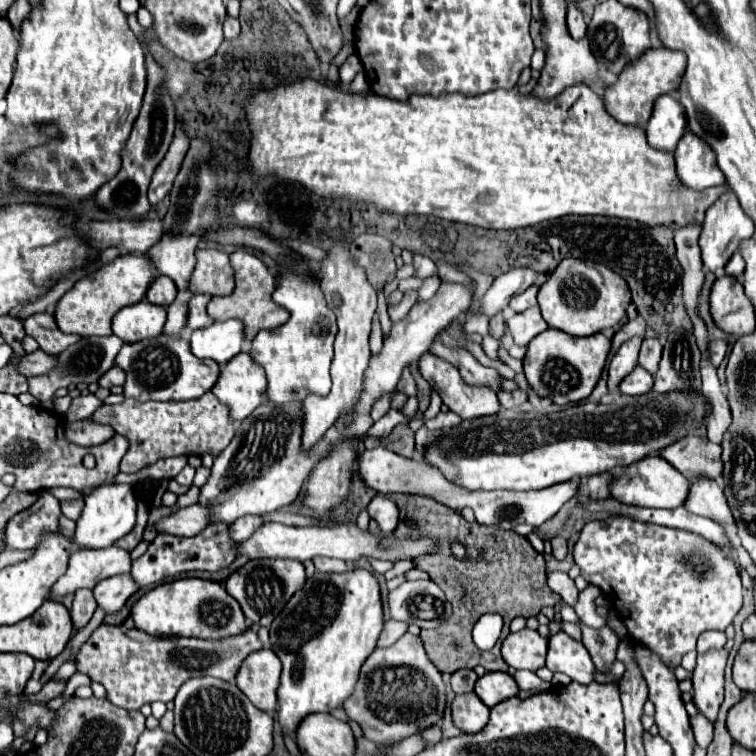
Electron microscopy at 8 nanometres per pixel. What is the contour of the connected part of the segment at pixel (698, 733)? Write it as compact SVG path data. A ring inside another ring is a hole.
M697 715L695 719L691 719L691 727L695 733L695 741L701 749L709 747L709 741L713 741L713 725L707 723L707 719L703 715Z

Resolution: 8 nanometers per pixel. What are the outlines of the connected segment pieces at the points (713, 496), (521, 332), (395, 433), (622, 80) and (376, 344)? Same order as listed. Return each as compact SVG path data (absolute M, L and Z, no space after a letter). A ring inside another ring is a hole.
M703 477L703 479L693 481L689 489L689 497L683 507L701 517L709 517L717 523L733 525L733 515L723 495L723 483L717 479Z
M531 307L523 313L517 313L513 315L509 321L507 321L507 327L515 339L517 345L529 345L529 341L539 335L541 331L549 329L549 325L545 323L545 319L541 317L541 311L539 307Z
M397 425L387 437L365 437L365 447L377 447L383 445L389 451L401 453L405 457L413 457L415 451L415 441L413 441L413 431L407 425Z
M665 47L649 49L641 59L637 59L637 63L633 63L633 67L627 67L619 75L617 83L613 83L609 91L605 91L605 109L619 123L645 125L653 115L653 105L657 97L677 91L681 77L685 73L685 65L687 59L681 51L671 51Z
M377 319L373 323L373 331L371 331L369 343L371 343L371 353L373 355L379 355L381 353L381 347L383 347L383 335L381 335L381 325L379 325Z

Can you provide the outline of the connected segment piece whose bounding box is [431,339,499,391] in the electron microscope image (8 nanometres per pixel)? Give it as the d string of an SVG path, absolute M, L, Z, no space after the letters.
M437 339L433 341L431 351L435 355L441 355L441 359L449 359L449 363L453 363L461 375L465 377L465 381L469 383L485 383L489 387L493 387L495 391L499 391L499 373L491 367L481 365L469 351L445 351L445 347L441 347L441 343L437 343Z

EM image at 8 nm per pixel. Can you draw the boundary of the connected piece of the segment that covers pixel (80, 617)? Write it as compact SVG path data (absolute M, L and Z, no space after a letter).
M77 591L75 593L75 599L73 599L73 607L71 607L71 619L73 619L73 629L79 631L83 629L93 611L95 611L95 599L93 599L93 593L91 591Z

